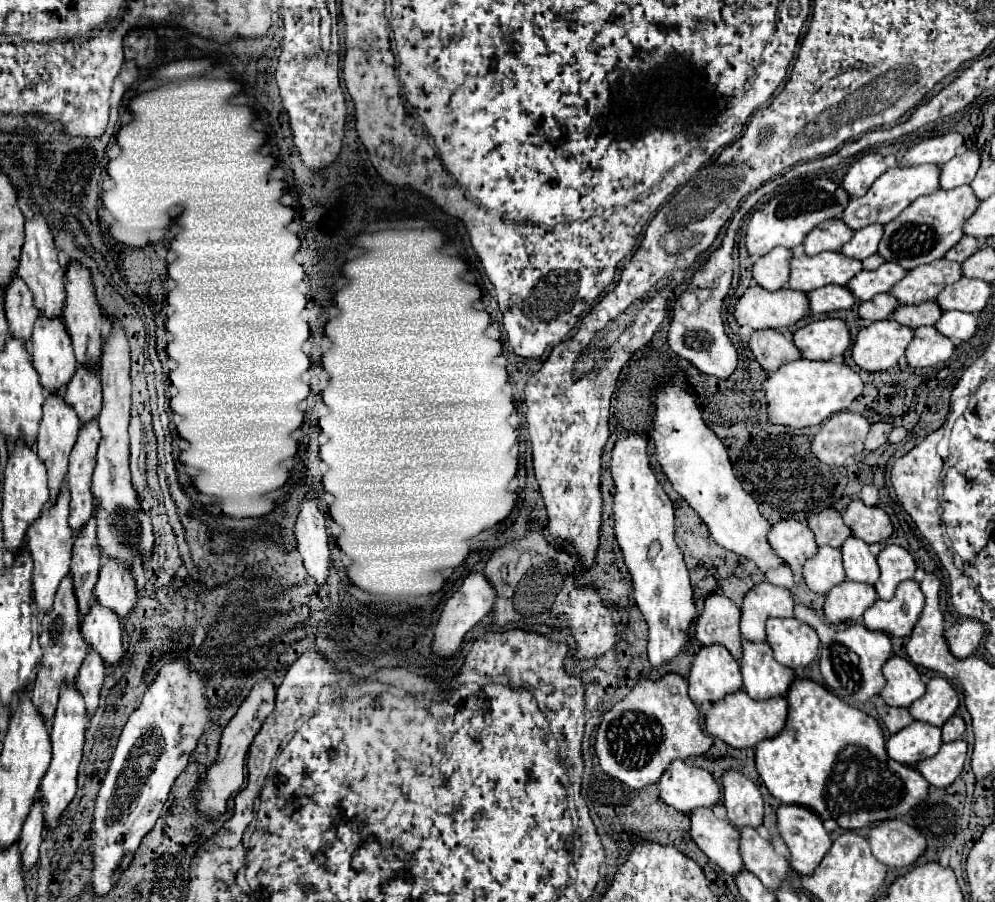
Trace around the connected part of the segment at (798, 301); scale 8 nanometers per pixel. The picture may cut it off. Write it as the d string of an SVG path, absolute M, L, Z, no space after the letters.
M751 286L739 298L733 314L741 326L751 326L753 330L777 330L809 316L809 300L805 292L791 288L769 292L761 286Z

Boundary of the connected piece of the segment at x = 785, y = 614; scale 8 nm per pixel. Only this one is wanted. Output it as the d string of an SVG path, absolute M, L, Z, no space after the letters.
M759 582L745 594L741 608L741 634L749 642L767 642L765 624L769 618L793 618L793 594L787 588Z

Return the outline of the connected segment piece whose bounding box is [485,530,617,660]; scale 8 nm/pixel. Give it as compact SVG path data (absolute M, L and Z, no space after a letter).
M527 530L523 538L513 540L505 548L493 550L485 576L497 590L493 606L495 622L505 626L509 622L523 624L547 624L557 628L571 628L577 640L577 658L597 658L605 654L617 636L617 628L611 616L611 608L605 606L595 584L577 586L577 560L565 550L551 546L543 532Z

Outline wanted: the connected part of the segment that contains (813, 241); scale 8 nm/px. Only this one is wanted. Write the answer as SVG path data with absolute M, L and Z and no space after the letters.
M829 220L827 224L821 224L819 228L815 228L815 232L809 232L807 240L803 242L805 254L815 256L827 250L837 252L851 238L853 238L853 230L843 220Z

